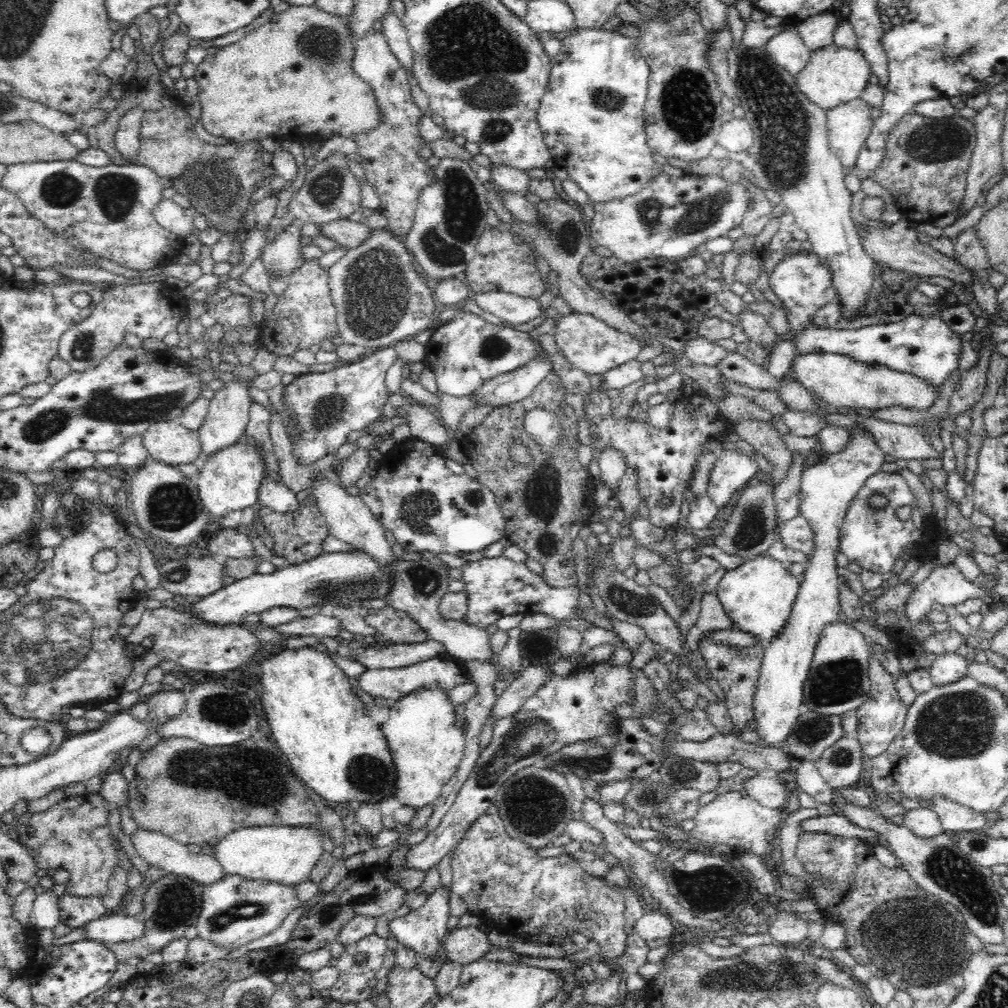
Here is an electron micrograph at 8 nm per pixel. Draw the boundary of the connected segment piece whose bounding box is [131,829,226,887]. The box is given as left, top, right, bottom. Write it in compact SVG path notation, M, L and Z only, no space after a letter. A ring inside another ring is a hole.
M139 829L132 834L131 839L136 851L138 851L138 855L148 865L158 867L167 874L176 874L190 878L190 881L202 887L211 886L226 876L222 866L213 855L189 852L186 845L180 844L160 832Z

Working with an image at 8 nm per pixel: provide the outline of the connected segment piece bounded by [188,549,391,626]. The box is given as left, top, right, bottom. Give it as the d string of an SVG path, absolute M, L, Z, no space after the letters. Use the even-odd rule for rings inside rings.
M363 550L352 552L322 552L312 560L300 564L286 564L270 574L256 573L252 576L223 586L214 594L192 603L188 612L206 624L226 626L242 624L249 614L260 614L272 607L292 607L300 610L314 605L330 608L357 604L370 598L384 599L391 587L391 576L387 570L377 566Z

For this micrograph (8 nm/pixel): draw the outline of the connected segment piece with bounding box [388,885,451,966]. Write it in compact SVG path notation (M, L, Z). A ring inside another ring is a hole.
M442 885L438 886L436 890L427 897L426 903L416 911L411 911L403 918L393 915L388 916L389 932L396 937L398 943L414 949L417 956L422 955L424 957L430 957L430 959L434 959L434 961L442 961L443 964L441 966L450 964L450 960L445 958L443 949L443 942L446 933L449 931L446 923L451 916L449 899L449 890Z

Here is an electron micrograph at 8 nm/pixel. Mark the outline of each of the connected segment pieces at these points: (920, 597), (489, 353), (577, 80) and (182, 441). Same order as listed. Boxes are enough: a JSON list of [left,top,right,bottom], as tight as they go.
[[904,563,990,625],[425,310,550,397],[537,29,664,202],[143,420,201,467]]

